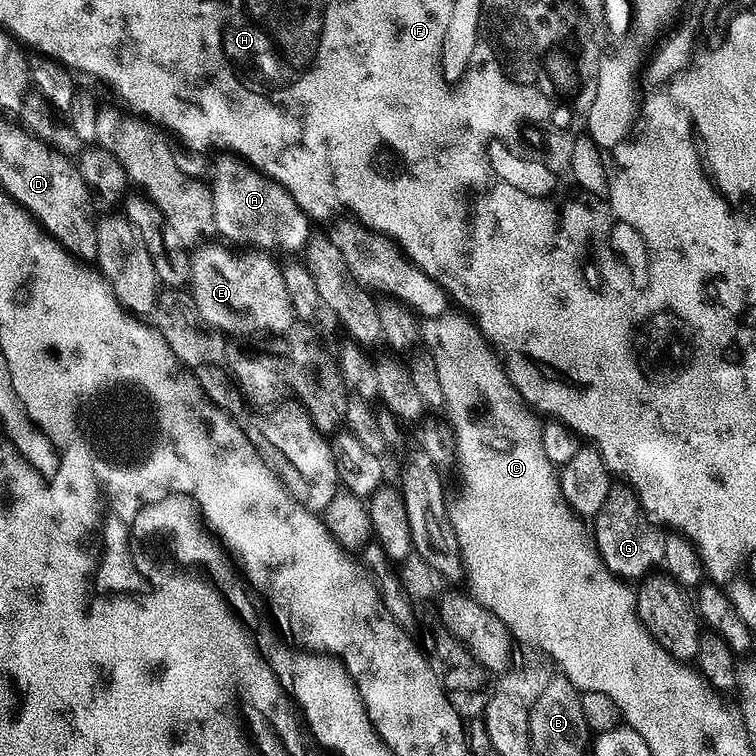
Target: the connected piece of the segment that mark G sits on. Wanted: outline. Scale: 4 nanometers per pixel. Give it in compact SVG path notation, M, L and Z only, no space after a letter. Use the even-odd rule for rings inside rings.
M613 483L610 494L606 494L606 502L602 502L602 510L598 510L590 531L602 562L621 580L639 581L663 565L665 529L648 517L636 497L636 492L629 488L627 483Z

